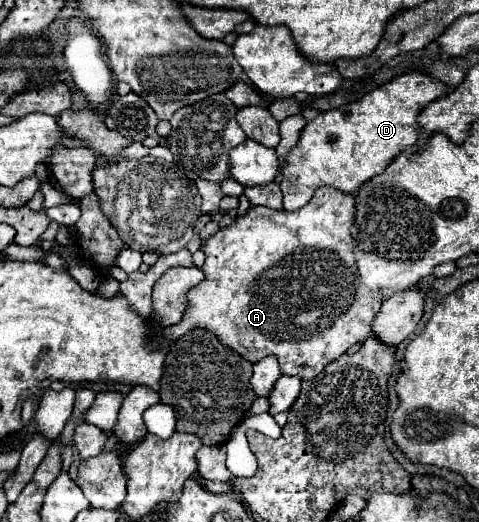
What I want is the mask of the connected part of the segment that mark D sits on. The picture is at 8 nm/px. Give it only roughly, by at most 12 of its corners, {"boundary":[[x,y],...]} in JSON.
{"boundary":[[406,72],[318,114],[288,154],[284,210],[356,192],[416,144],[444,94]]}

